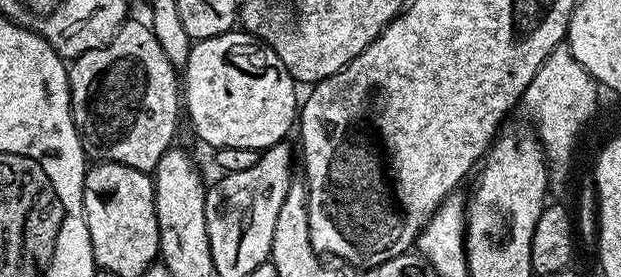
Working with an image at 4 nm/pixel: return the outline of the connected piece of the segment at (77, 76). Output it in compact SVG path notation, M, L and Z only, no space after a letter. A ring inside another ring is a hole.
M133 18L126 19L115 35L111 38L109 44L104 44L102 48L95 50L87 50L82 56L78 56L76 60L68 65L69 70L69 109L73 115L75 122L75 130L79 134L79 142L83 146L86 157L93 162L104 162L106 164L122 164L123 166L131 166L140 172L152 173L157 167L159 158L163 158L163 154L169 148L174 147L175 140L173 135L177 132L177 112L179 116L179 76L175 73L175 65L167 58L167 54L163 54L163 46L159 46L159 42L155 38L152 27L148 23L140 24Z

